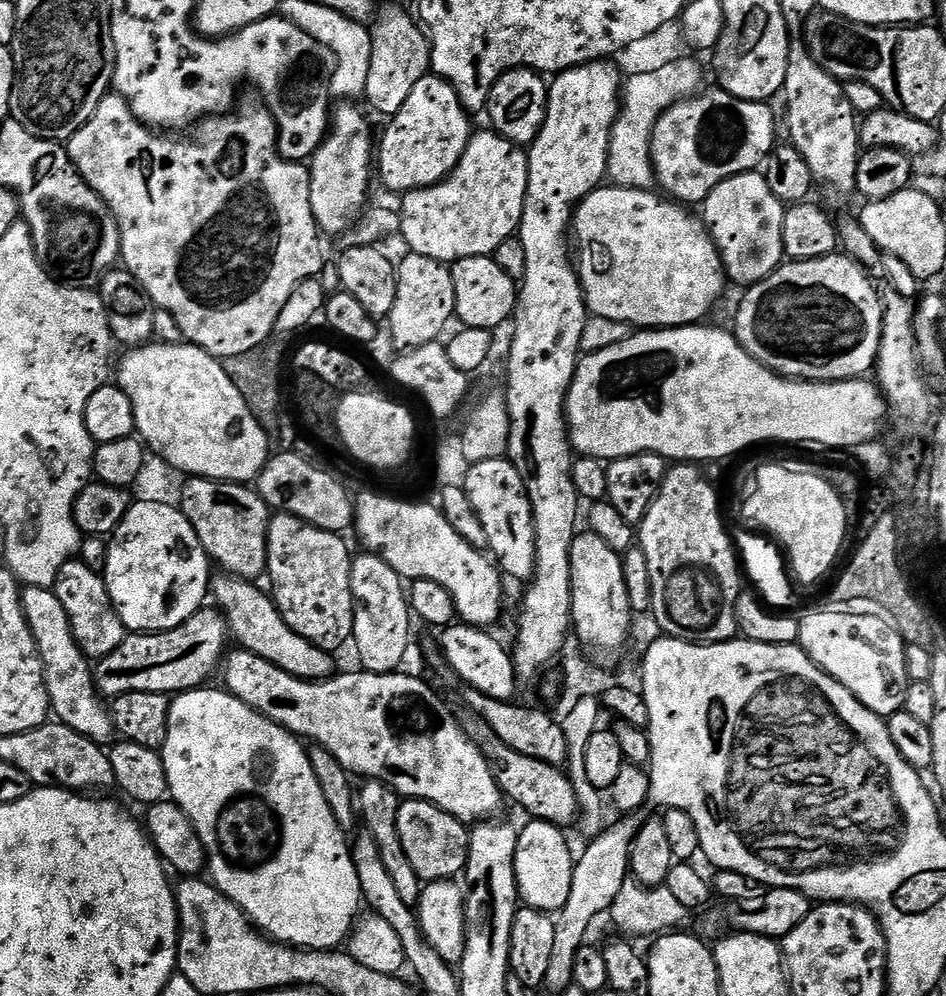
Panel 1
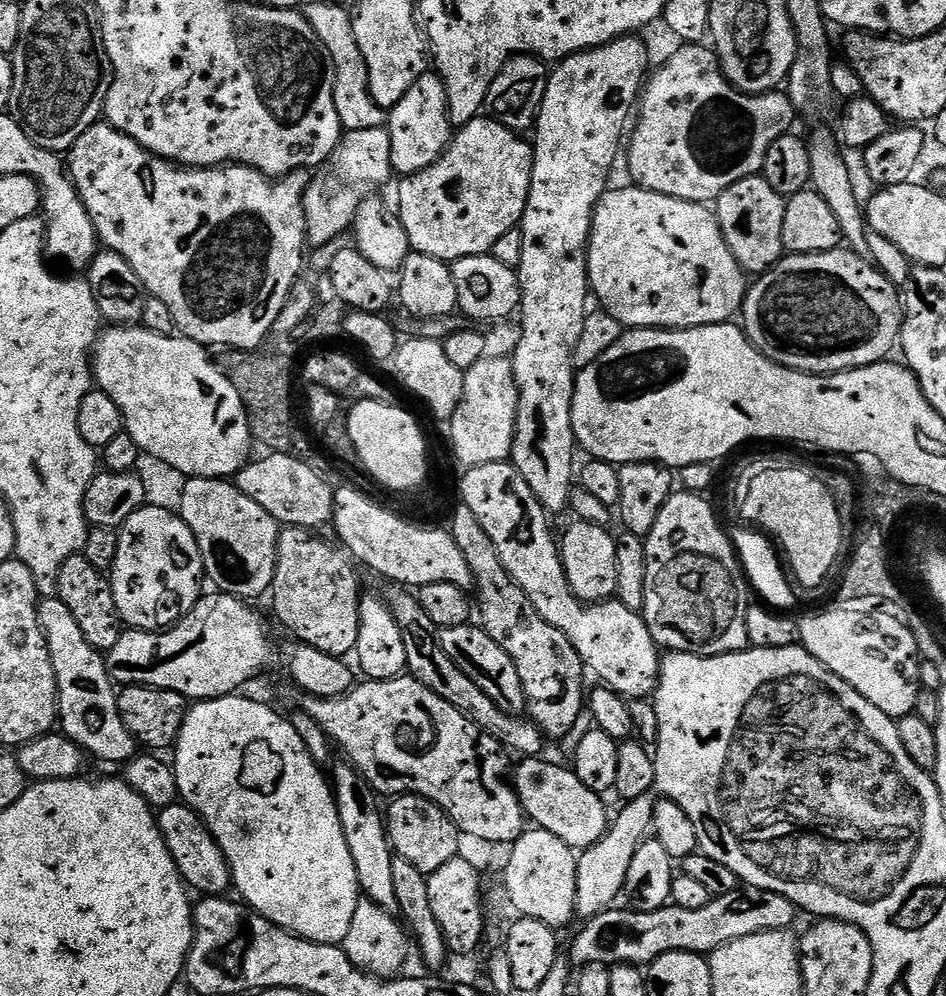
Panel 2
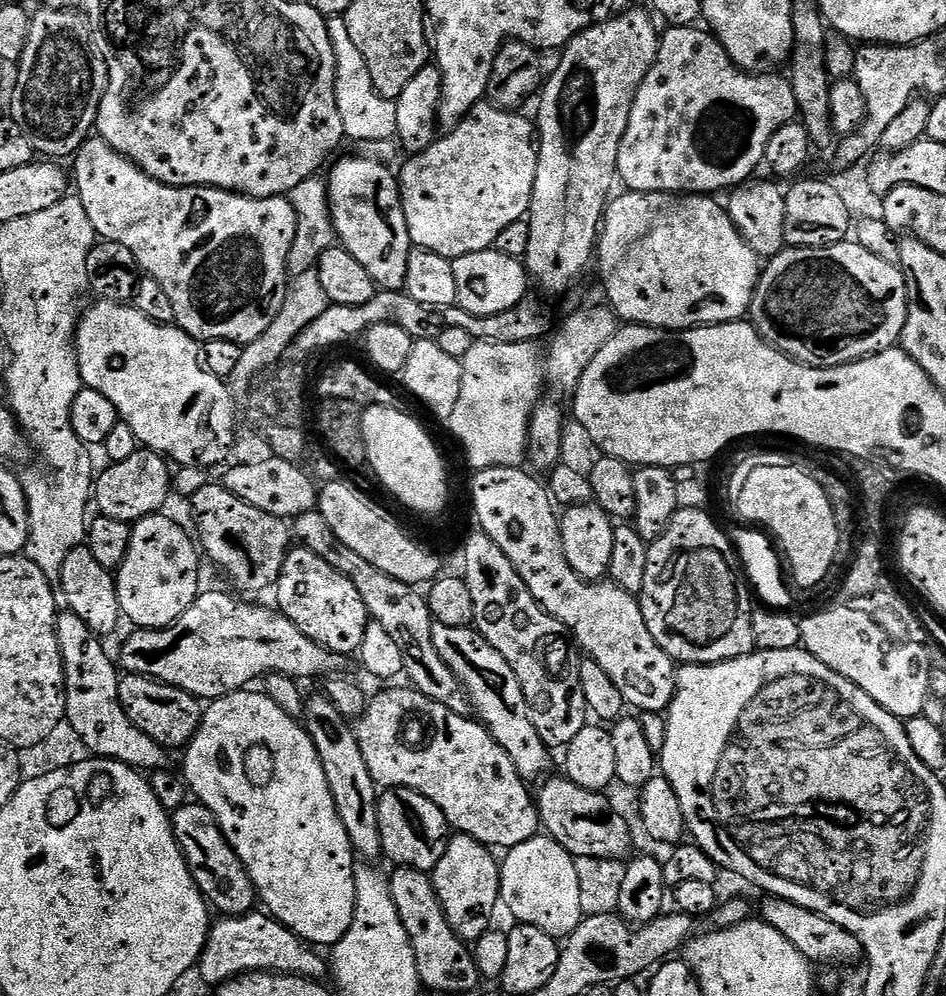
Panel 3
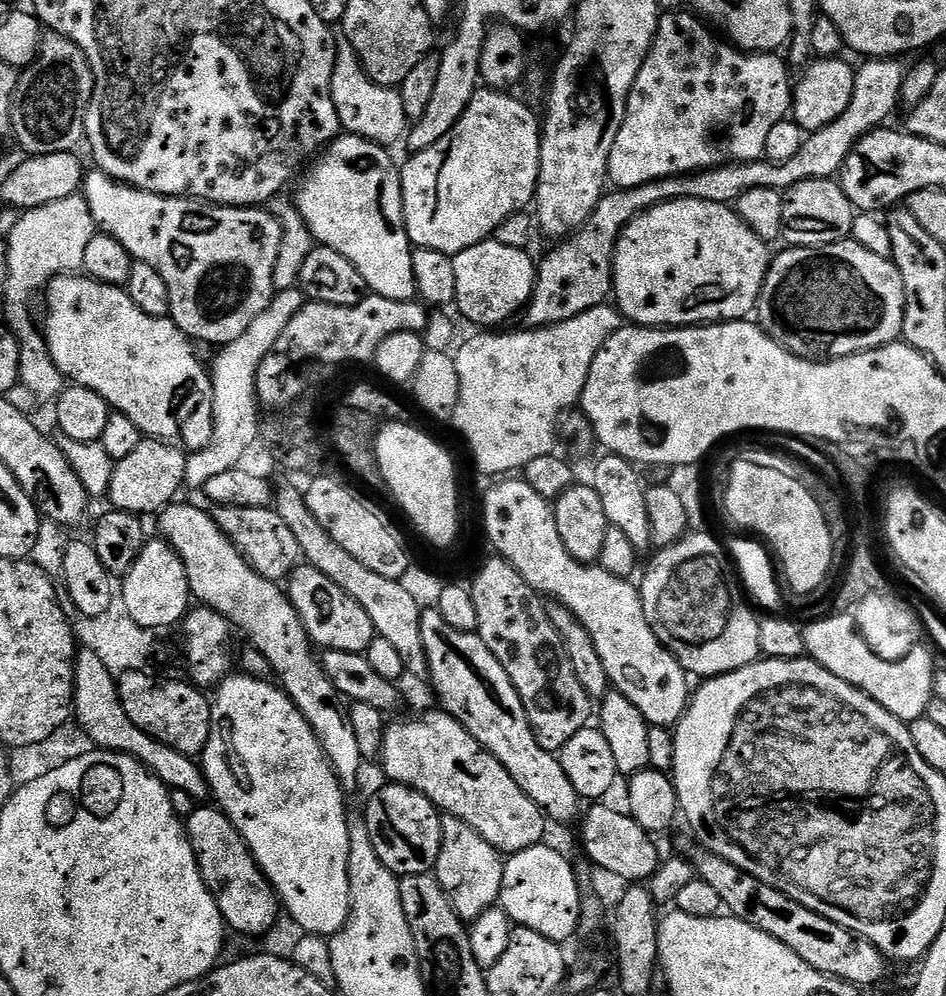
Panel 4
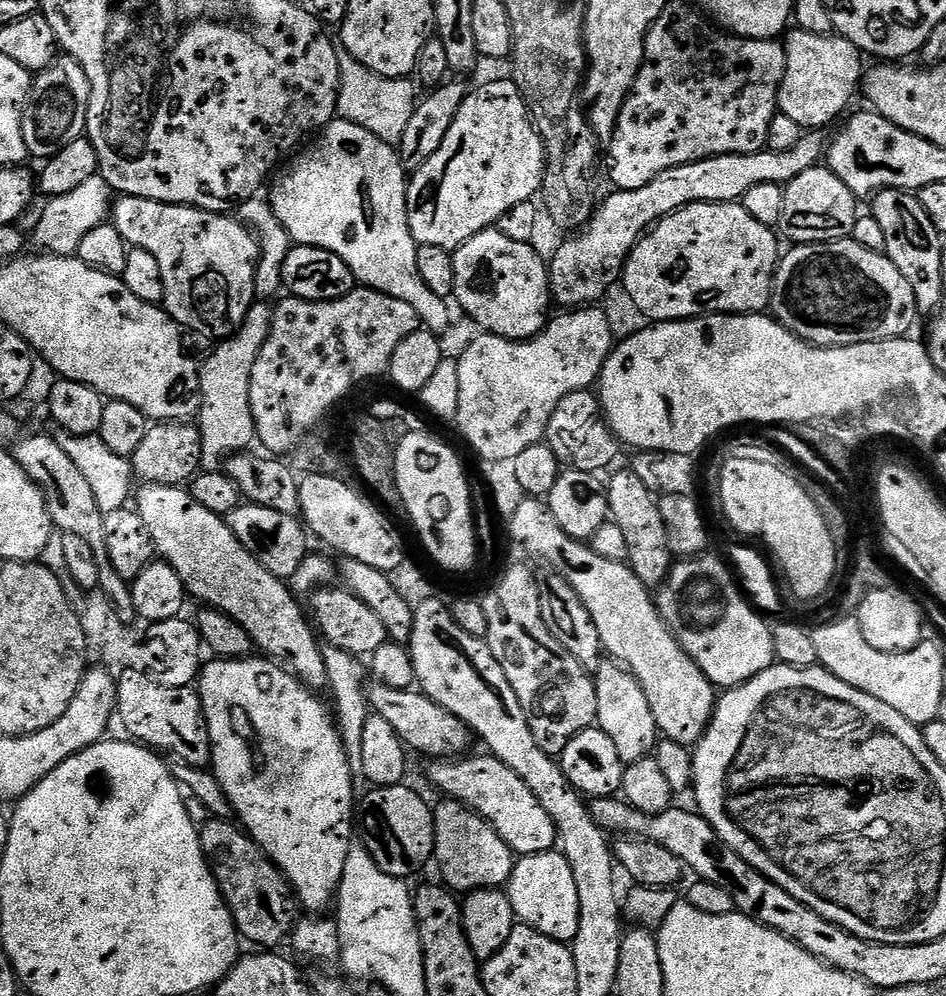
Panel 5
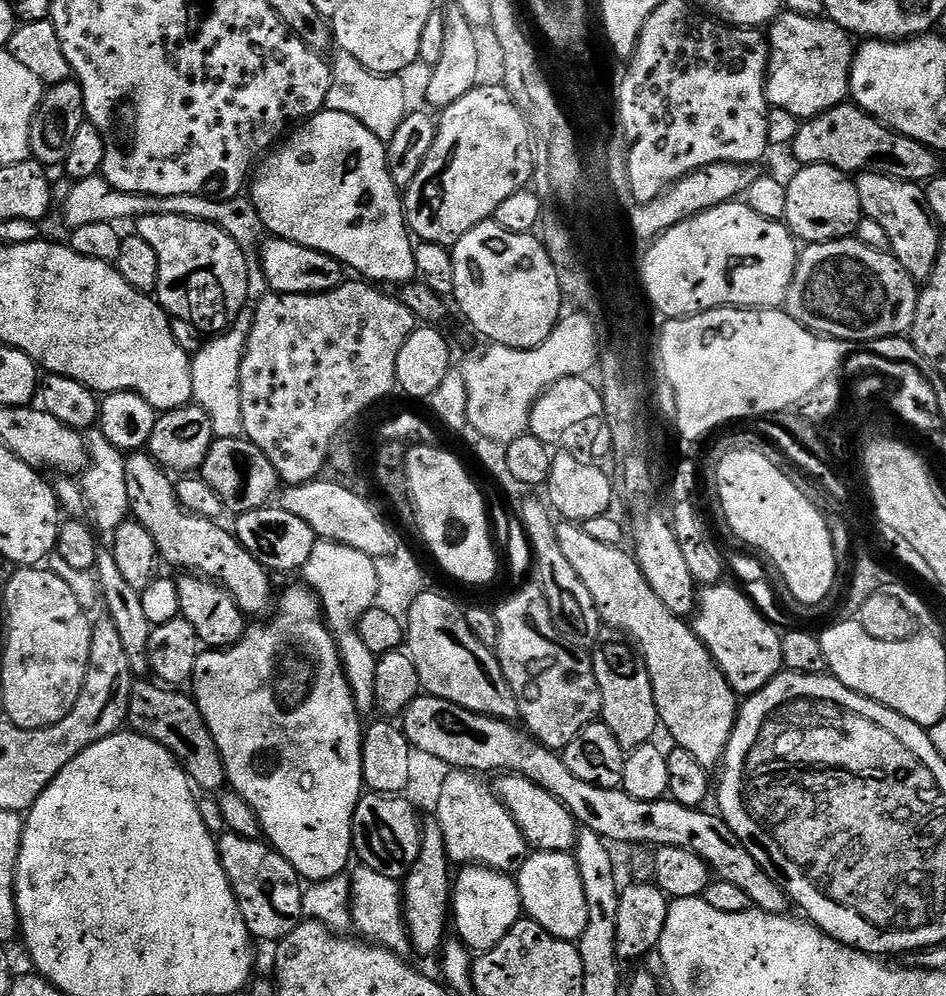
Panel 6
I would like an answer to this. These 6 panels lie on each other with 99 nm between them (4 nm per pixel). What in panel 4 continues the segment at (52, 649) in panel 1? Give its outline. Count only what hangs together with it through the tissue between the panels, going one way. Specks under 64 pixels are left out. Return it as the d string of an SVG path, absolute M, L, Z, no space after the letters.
M87 650L77 651L76 654L76 694L74 697L74 720L83 728L86 735L93 740L97 749L105 752L121 752L123 756L132 756L140 764L145 764L152 775L159 778L163 784L167 784L172 790L186 790L197 802L204 802L210 796L210 780L202 769L196 765L197 761L193 757L182 754L162 742L158 742L150 734L146 734L126 714L126 710L120 701L120 690L118 680L115 675L108 672L105 663L95 653Z

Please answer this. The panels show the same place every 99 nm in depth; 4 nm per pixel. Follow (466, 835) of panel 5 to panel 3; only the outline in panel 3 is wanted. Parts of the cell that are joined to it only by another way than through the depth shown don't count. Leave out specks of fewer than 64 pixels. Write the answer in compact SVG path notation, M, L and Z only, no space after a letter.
M456 834L449 839L446 854L442 854L442 862L438 862L436 869L430 873L432 885L442 902L442 910L446 914L454 934L458 934L458 938L465 942L474 942L478 938L482 938L482 934L490 931L493 927L492 915L495 914L496 907L499 909L502 904L500 898L501 861L495 860L492 856L495 856L493 849L489 848L488 845L469 836Z

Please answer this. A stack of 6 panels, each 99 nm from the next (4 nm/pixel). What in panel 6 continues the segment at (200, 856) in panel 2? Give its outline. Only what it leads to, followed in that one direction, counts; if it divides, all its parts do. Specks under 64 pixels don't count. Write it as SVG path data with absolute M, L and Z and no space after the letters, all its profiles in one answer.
M225 831L219 837L218 847L222 870L226 870L226 878L234 890L248 931L257 941L284 940L286 934L300 925L303 917L305 889L294 866L290 866L290 862L286 862L286 858L282 858L282 854L263 839L251 840Z

